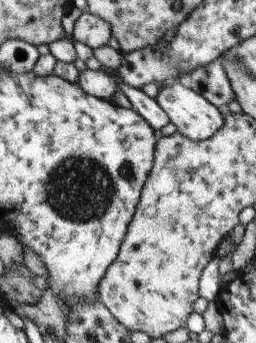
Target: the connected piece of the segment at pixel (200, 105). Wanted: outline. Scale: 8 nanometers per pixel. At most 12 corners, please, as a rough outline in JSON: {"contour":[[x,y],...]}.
{"contour":[[178,81],[155,101],[185,140],[207,140],[223,110]]}

